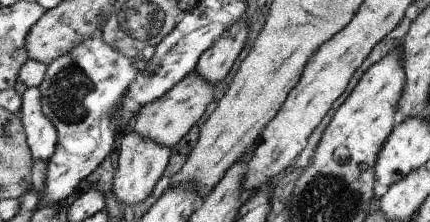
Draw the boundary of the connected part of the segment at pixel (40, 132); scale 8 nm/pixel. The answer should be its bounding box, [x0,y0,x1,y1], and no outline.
[18,86,57,161]

